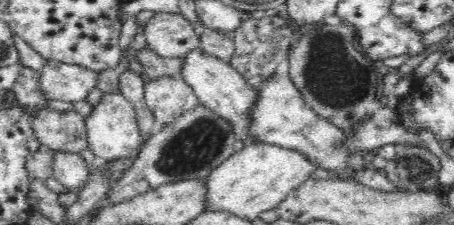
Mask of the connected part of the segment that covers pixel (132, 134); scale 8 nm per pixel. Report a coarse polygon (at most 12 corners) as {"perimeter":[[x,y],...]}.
{"perimeter":[[106,93],[85,120],[96,160],[139,155],[134,104]]}

